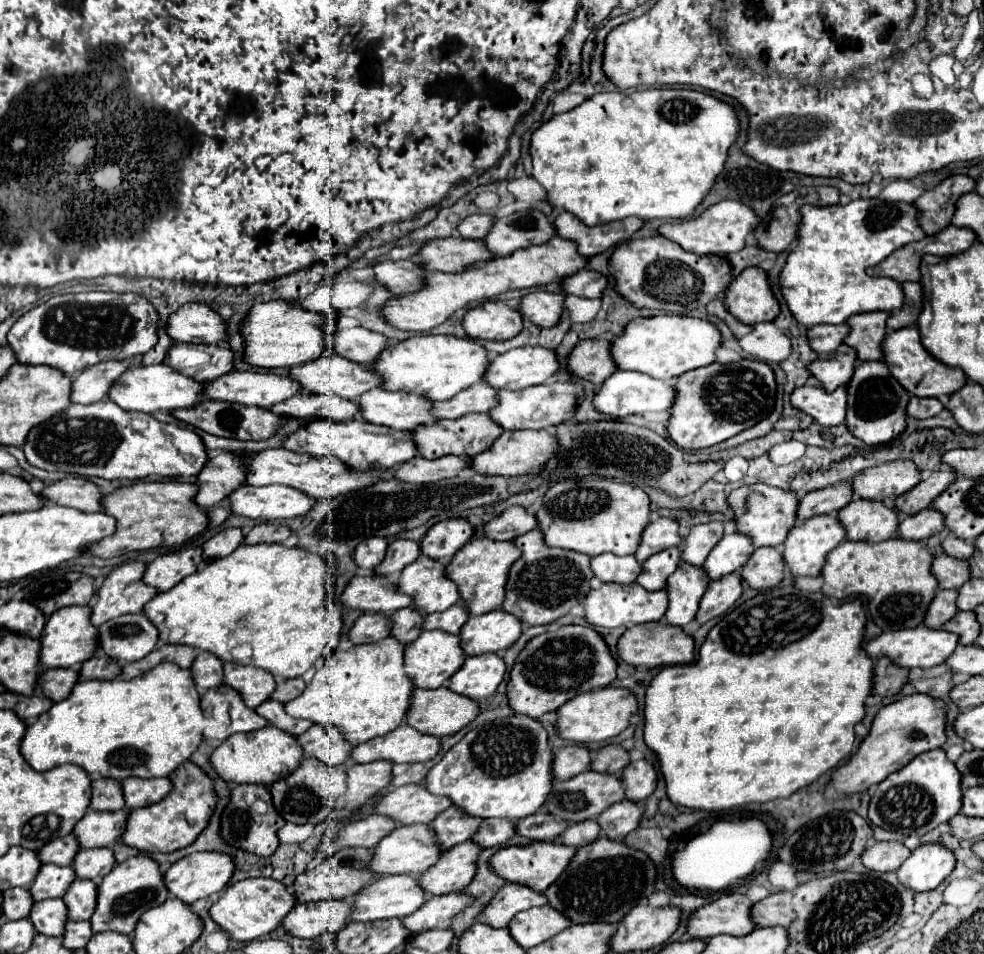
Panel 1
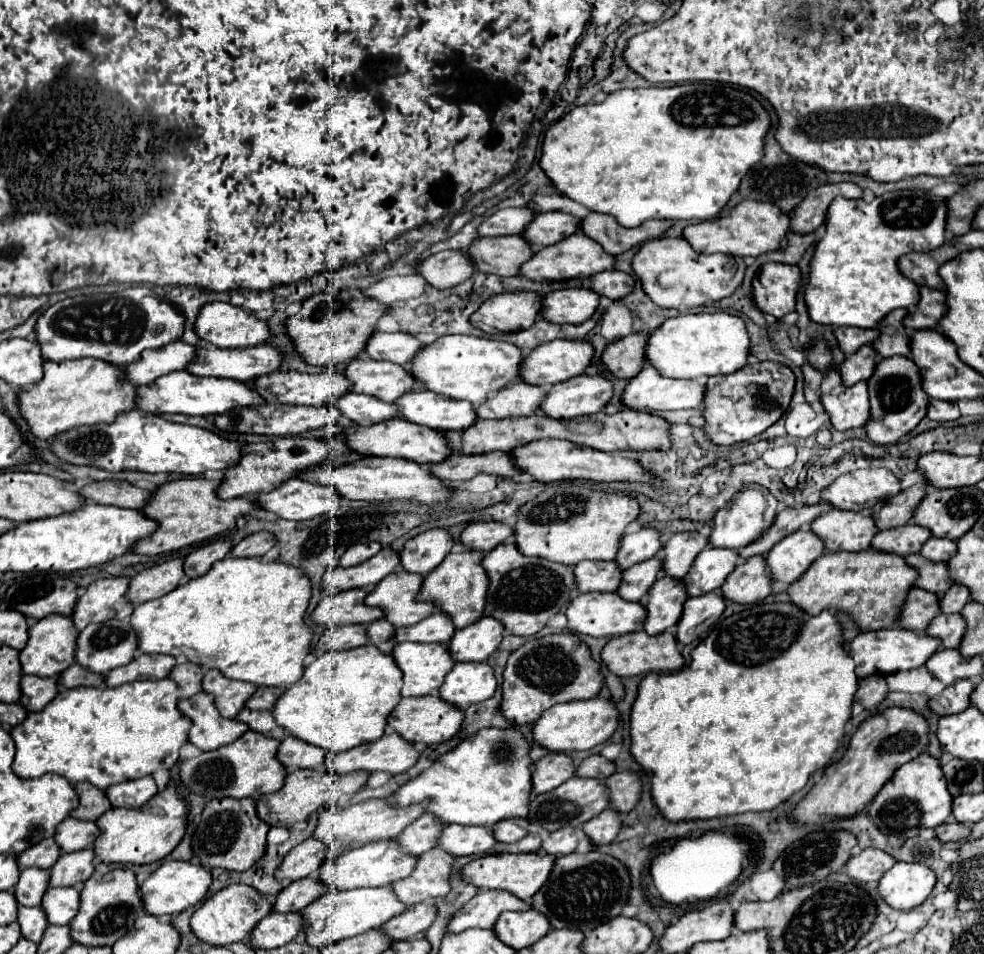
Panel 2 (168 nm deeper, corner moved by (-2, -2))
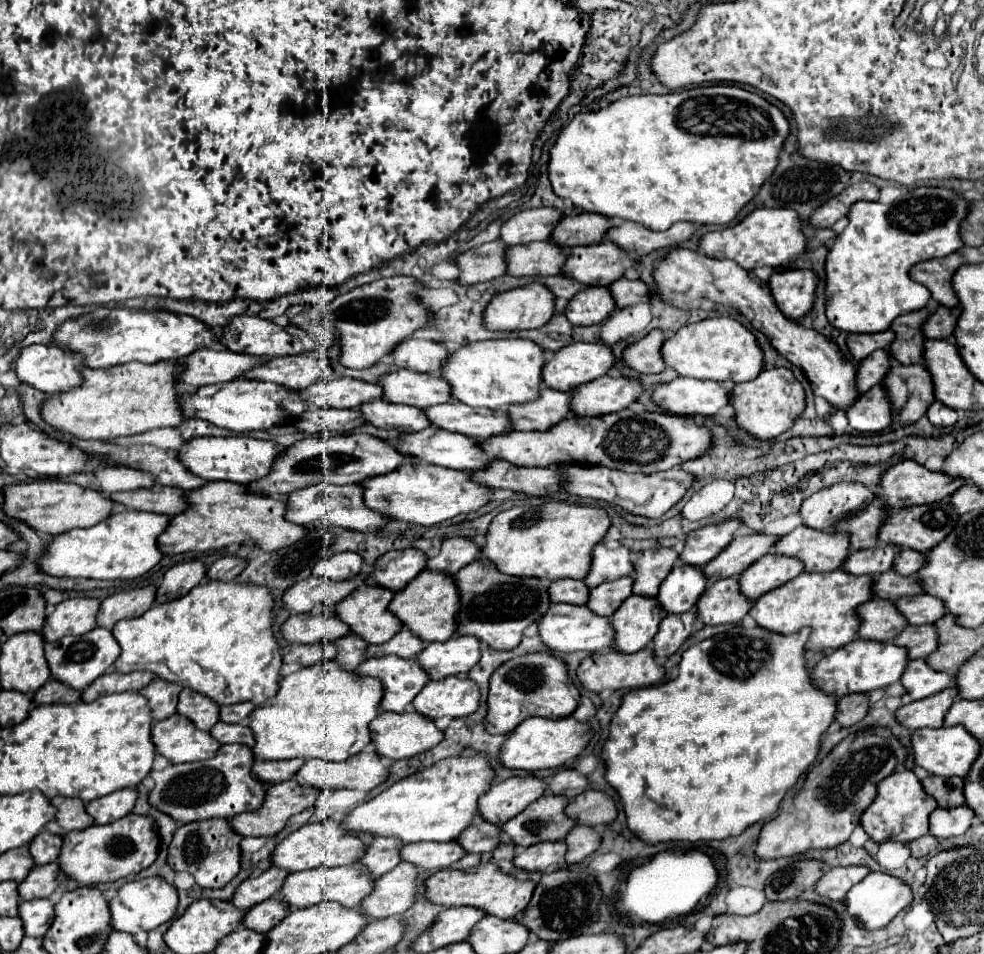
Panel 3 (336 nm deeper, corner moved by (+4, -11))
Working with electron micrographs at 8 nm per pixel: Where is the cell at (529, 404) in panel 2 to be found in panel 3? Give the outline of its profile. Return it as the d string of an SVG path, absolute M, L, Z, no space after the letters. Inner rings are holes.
M544 385L544 397L540 397L540 401L512 405L508 407L508 413L516 417L516 429L520 431L548 431L572 413L572 393L556 391Z

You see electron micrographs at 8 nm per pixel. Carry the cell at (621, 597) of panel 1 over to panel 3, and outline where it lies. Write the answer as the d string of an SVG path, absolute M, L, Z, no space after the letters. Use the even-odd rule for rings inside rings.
M550 605L550 609L540 617L538 635L548 649L562 653L594 653L612 647L612 629L608 629L608 617L596 617L596 613L588 613L588 607L578 605Z

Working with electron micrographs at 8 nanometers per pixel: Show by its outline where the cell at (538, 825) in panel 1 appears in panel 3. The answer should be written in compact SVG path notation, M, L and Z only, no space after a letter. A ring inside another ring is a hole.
M480 821L464 829L460 837L456 837L466 853L486 853L492 851L500 843L500 827L488 821Z

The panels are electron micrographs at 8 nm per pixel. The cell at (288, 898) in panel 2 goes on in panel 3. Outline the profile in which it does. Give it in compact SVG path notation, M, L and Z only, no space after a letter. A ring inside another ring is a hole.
M272 897L262 903L256 903L250 911L246 911L242 919L242 927L256 933L266 933L268 929L272 929L272 925L276 925L276 921L282 921L286 913L288 909L284 909L284 905L280 905L280 901Z

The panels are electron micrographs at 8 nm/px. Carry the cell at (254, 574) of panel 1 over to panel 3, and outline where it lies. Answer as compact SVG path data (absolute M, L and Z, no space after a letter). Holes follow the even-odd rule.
M204 581L200 585L196 585L190 593L186 593L184 597L176 599L176 601L170 601L170 603L164 603L164 605L152 605L144 615L136 617L136 619L122 619L114 625L112 629L112 635L114 639L118 641L122 653L120 657L114 661L114 669L120 671L120 673L132 673L132 671L150 671L154 673L156 677L164 679L164 681L170 681L170 683L180 683L180 685L186 685L188 689L196 691L196 693L202 693L206 695L208 699L212 699L214 703L218 705L234 705L234 703L242 703L242 701L252 701L256 705L260 705L262 701L266 701L268 697L272 697L272 693L276 693L278 689L278 671L282 667L282 655L278 653L278 643L272 635L272 621L274 621L274 615L272 615L272 595L266 587L256 587L256 585L242 585L242 583L220 583L220 581Z

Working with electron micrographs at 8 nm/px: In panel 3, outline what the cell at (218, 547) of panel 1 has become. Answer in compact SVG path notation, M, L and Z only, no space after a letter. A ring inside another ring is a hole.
M184 561L166 571L162 585L156 589L156 603L166 603L172 599L180 599L192 587L196 587L206 575L206 567L202 561Z

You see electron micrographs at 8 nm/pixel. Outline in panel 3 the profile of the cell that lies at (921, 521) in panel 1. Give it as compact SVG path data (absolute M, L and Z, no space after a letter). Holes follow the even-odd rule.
M892 545L852 551L848 559L840 565L840 569L852 575L880 575L892 567L892 561L898 551L900 549Z

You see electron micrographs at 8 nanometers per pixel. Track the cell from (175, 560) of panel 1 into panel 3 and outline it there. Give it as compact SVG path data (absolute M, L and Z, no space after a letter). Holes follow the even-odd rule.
M148 585L134 591L120 591L106 597L96 615L96 625L104 629L112 629L120 619L140 617L154 603L156 585Z

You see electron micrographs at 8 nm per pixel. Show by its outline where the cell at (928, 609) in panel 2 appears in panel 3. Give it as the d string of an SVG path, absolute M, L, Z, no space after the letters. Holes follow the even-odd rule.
M872 597L870 601L862 603L856 607L856 617L860 619L858 627L858 637L860 639L870 639L870 641L880 641L888 643L904 625L904 617L896 613L896 607L892 601Z

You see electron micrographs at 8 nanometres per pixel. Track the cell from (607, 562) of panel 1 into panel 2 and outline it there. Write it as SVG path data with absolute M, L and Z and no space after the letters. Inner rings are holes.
M584 560L574 566L574 574L578 576L578 590L582 592L610 592L618 590L622 582L622 570L618 564L602 562L602 560Z

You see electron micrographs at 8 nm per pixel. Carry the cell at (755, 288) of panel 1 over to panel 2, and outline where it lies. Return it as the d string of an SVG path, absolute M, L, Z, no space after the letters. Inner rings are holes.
M766 262L752 280L754 306L774 318L782 318L796 306L800 270L796 266Z

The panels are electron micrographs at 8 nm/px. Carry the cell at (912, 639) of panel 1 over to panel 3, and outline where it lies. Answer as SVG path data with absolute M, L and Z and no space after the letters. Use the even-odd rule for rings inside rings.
M854 639L848 645L834 649L830 655L826 653L814 667L810 679L812 683L828 695L836 695L838 699L850 693L870 693L874 689L888 687L900 679L904 673L904 665L908 663L908 653L894 643L876 643Z

